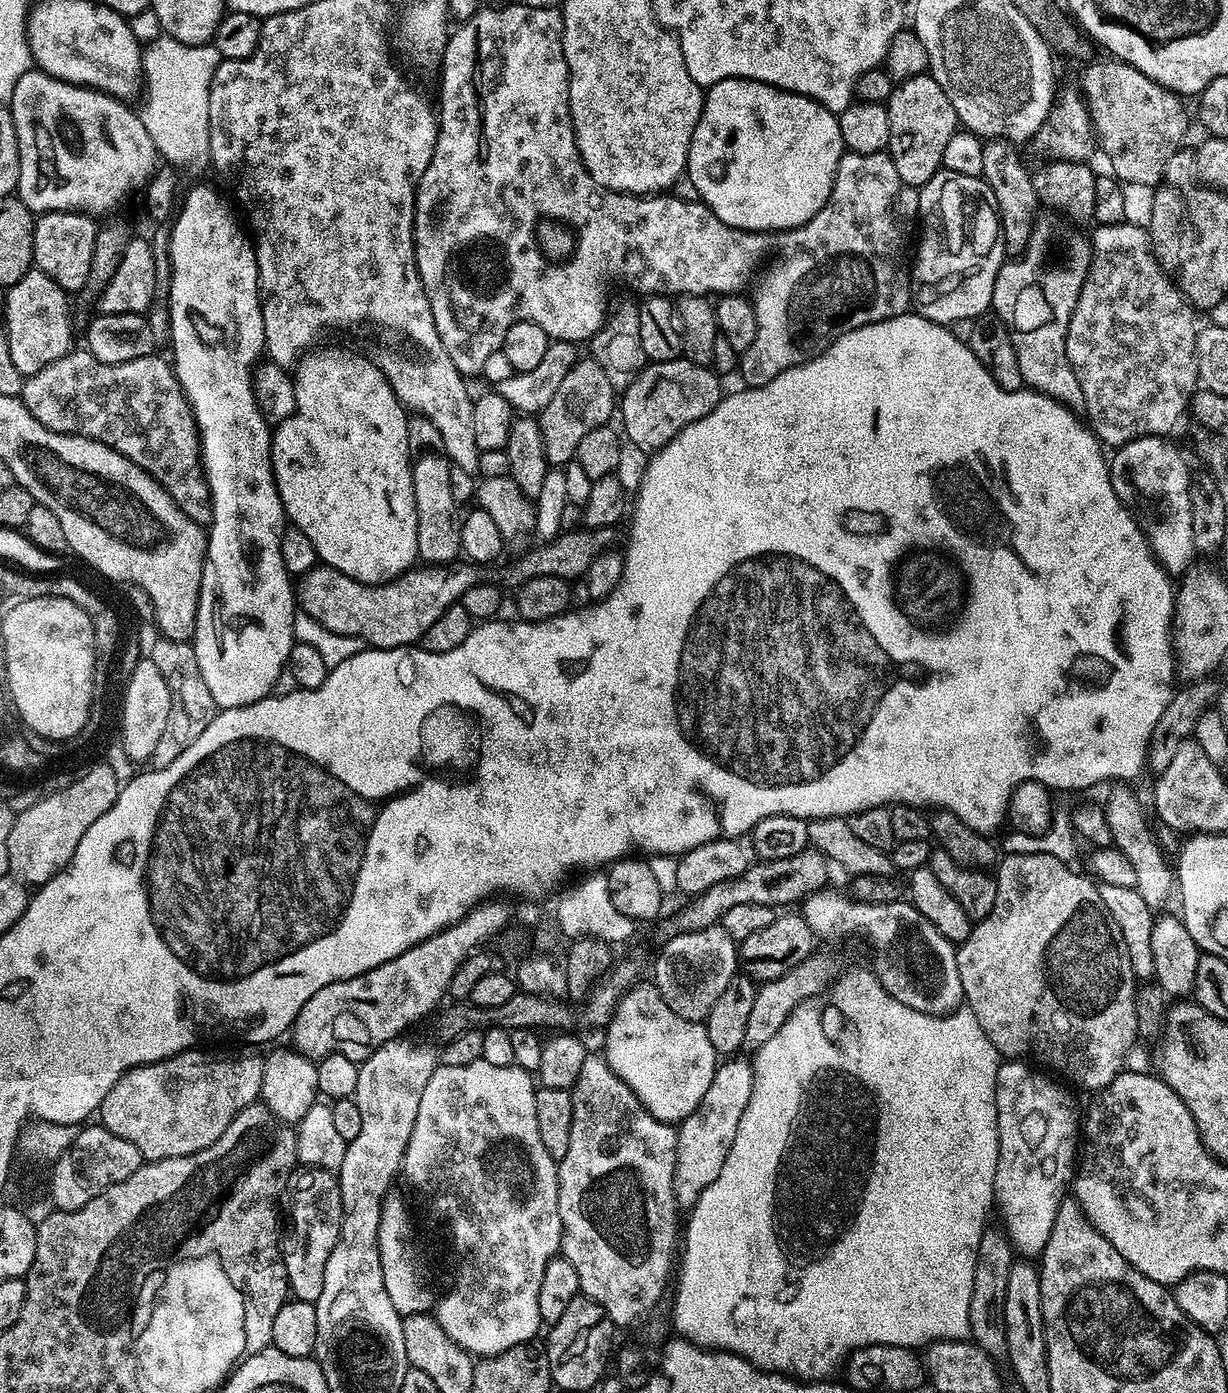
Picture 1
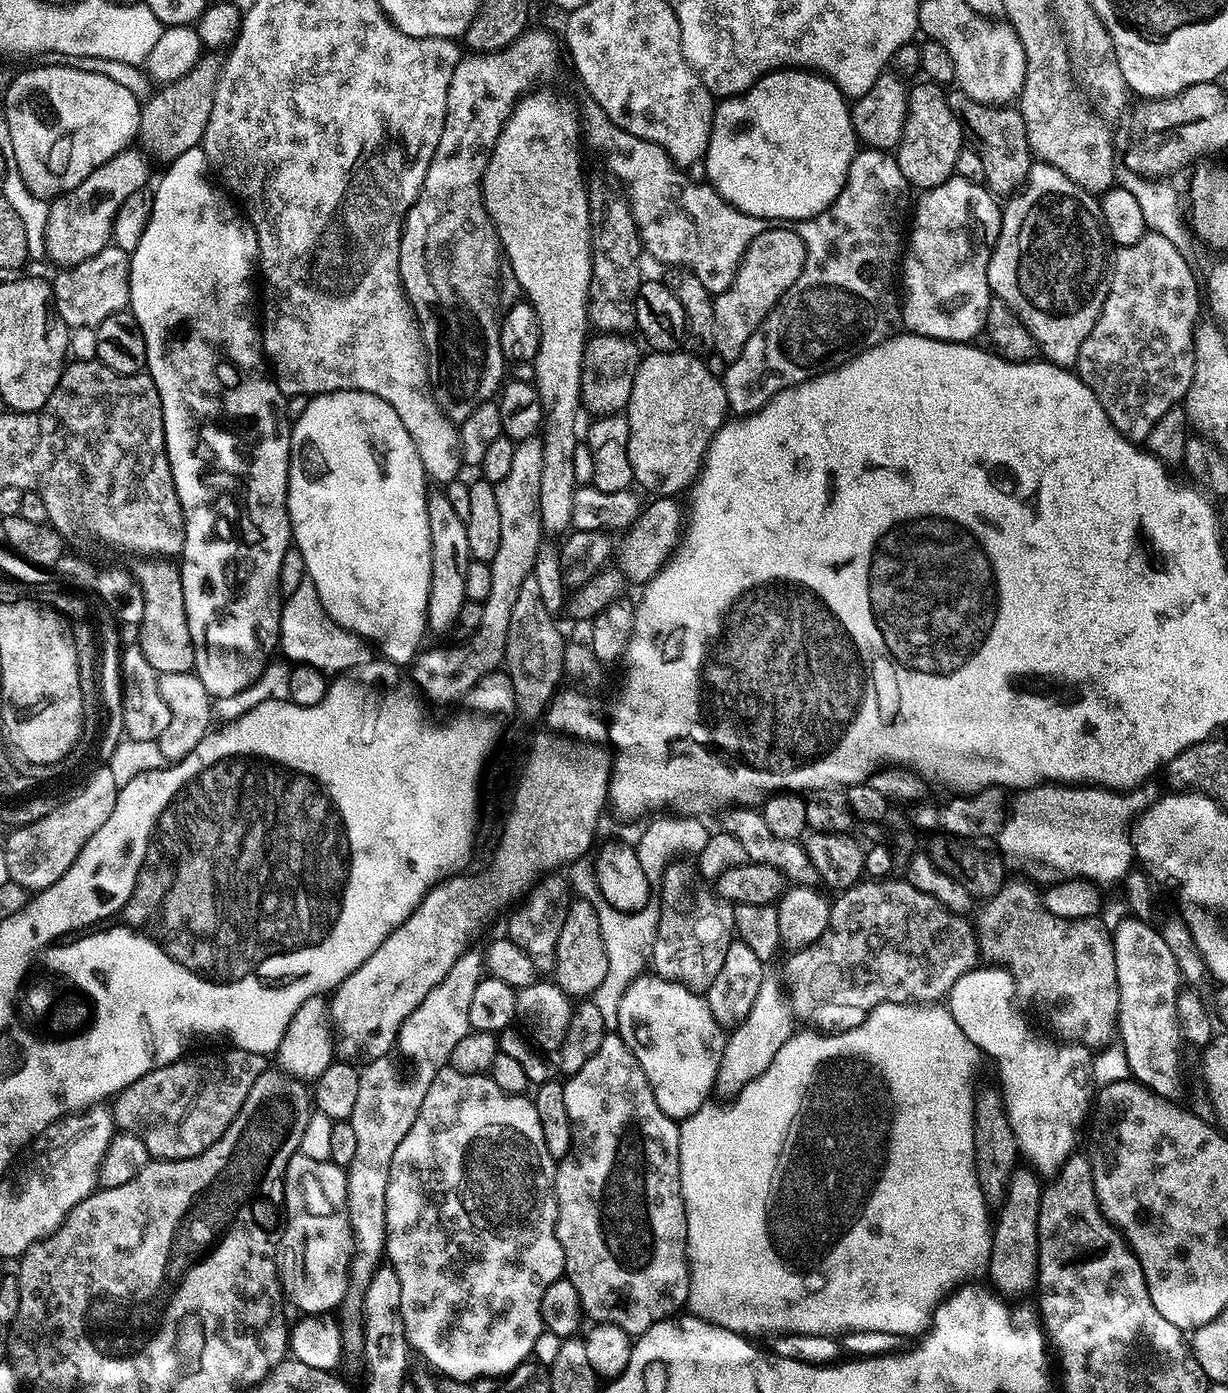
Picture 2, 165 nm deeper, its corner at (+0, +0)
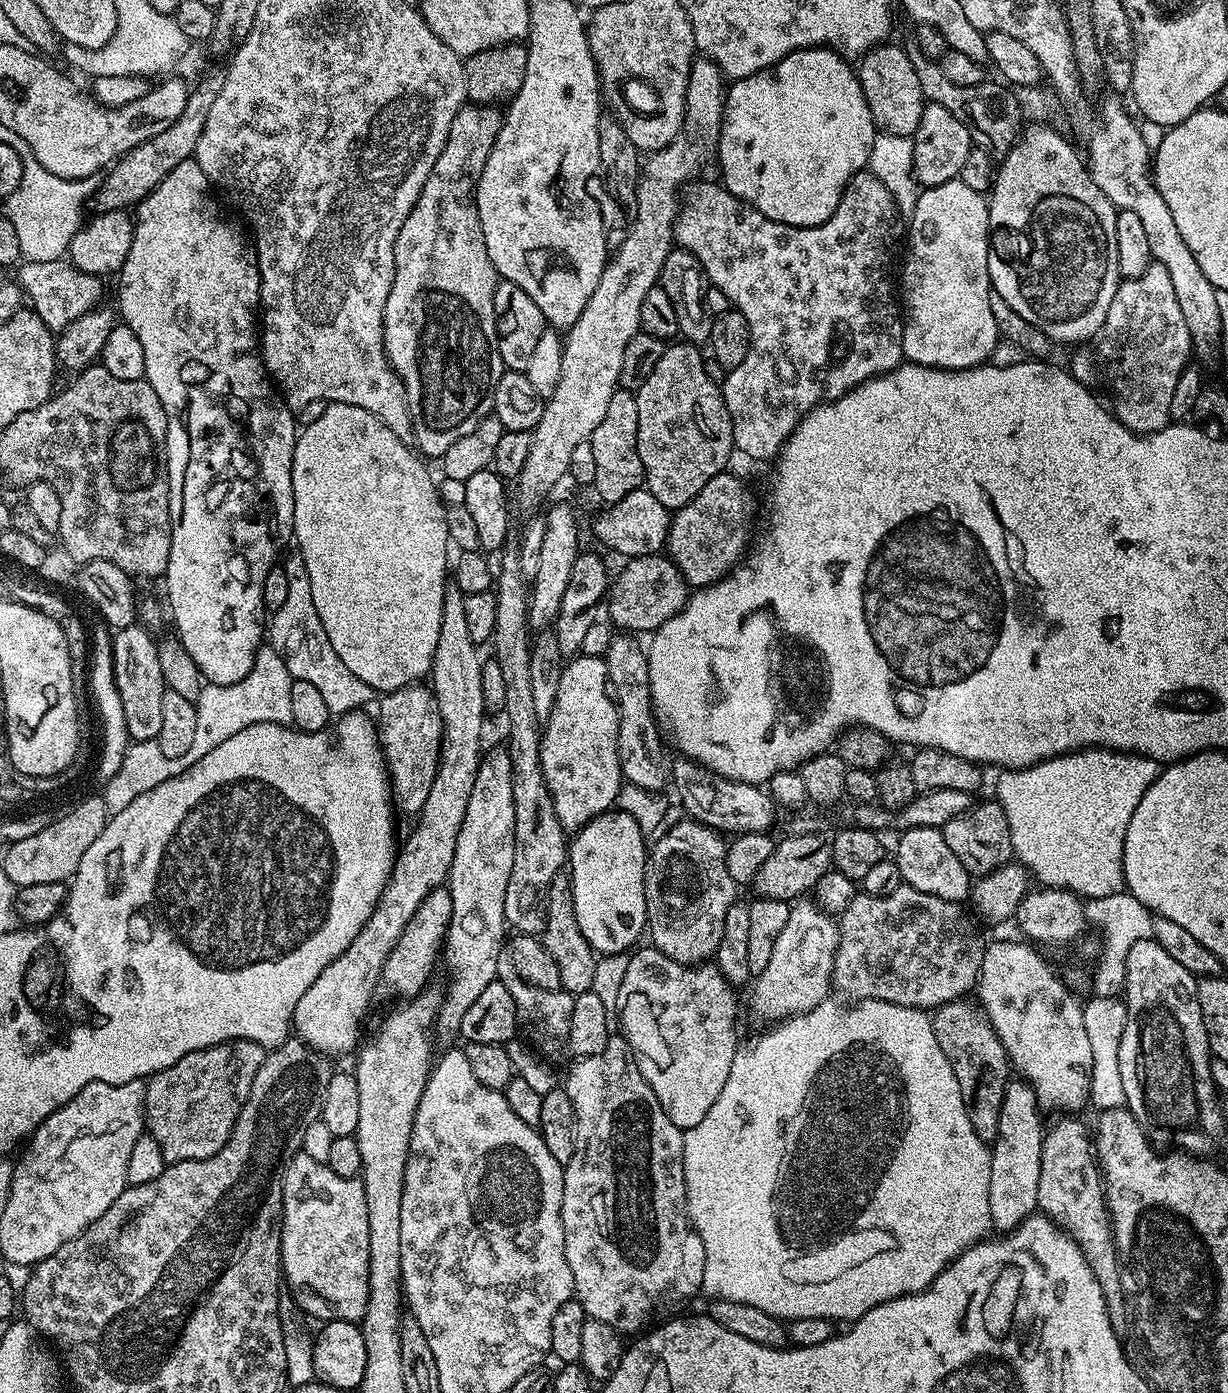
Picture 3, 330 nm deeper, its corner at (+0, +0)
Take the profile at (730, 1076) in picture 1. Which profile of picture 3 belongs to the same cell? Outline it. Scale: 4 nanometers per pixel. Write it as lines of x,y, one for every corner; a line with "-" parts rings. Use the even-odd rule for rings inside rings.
801,898
790,907
790,918
786,918
786,927
778,939
774,941
774,950
770,954
770,963
760,976
755,977
752,988
752,1008
768,1022
783,1022
801,1012
809,1012
829,999
833,991
832,971
836,961
836,951
840,945
840,925
828,915
816,902

